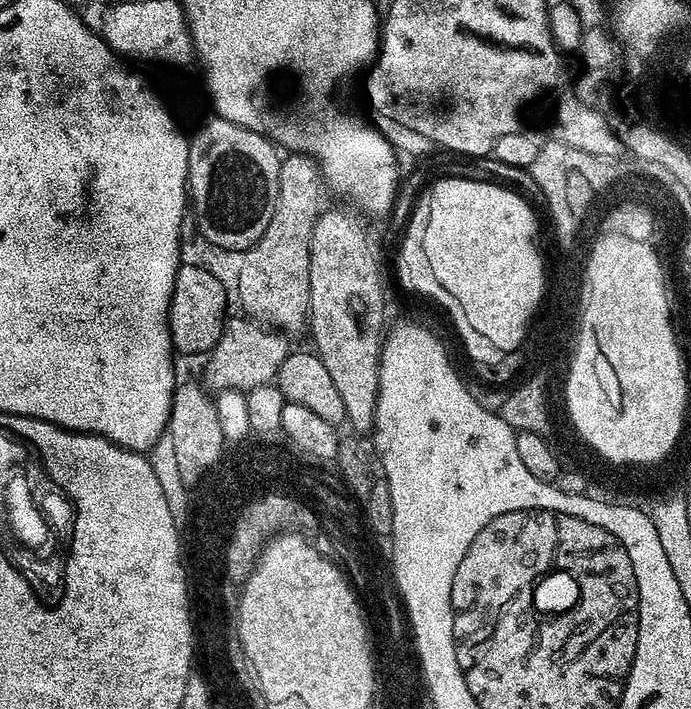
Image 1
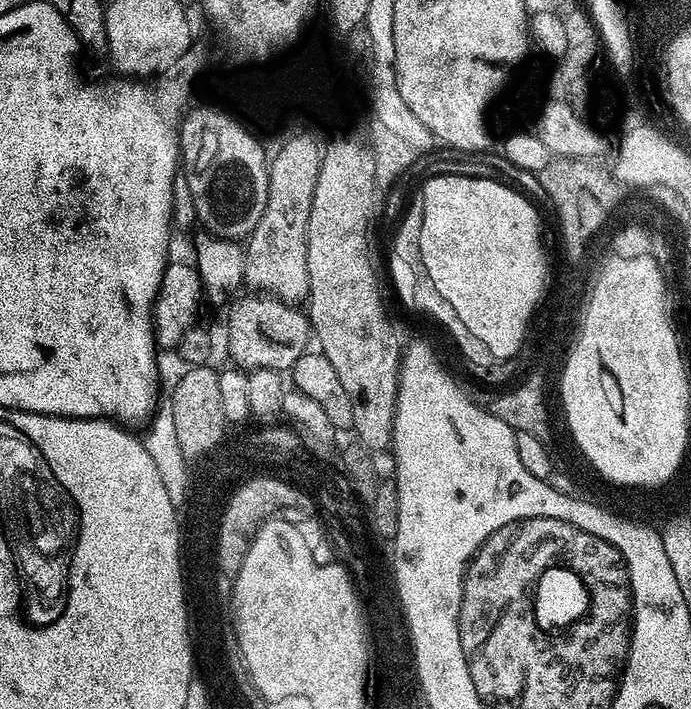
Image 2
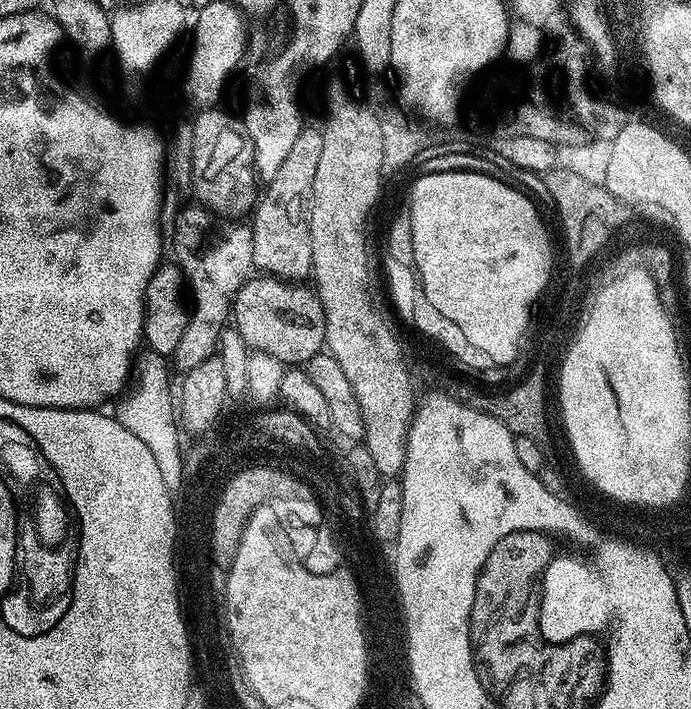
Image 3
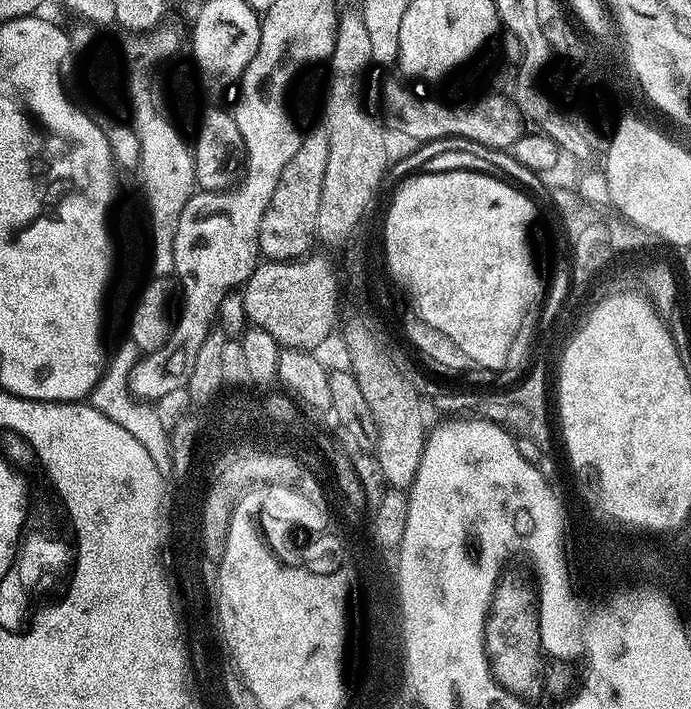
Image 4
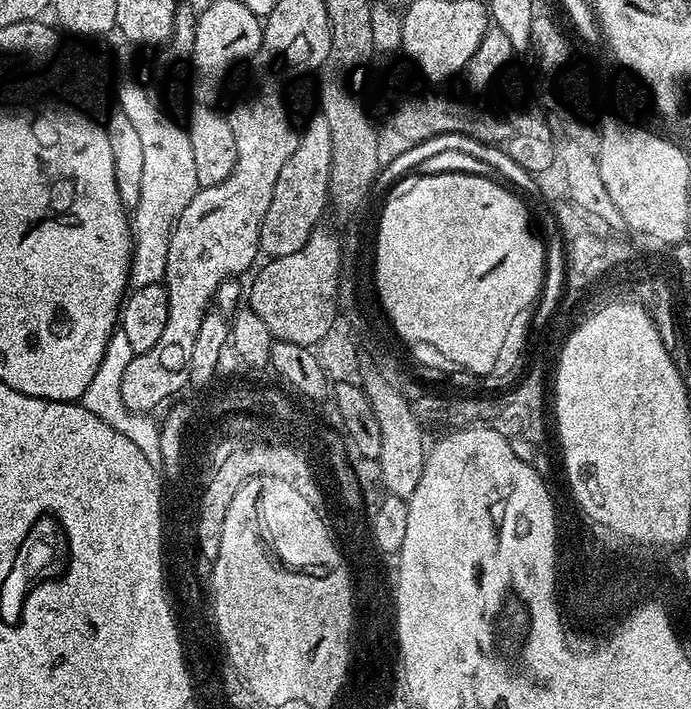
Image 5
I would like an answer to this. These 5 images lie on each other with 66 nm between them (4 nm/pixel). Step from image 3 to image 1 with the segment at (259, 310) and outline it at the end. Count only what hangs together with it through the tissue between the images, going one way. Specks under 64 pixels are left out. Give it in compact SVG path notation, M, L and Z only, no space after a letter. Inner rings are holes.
M251 318L227 321L224 336L216 343L207 357L203 383L213 393L242 392L247 394L258 386L275 381L282 362L286 362L290 351L289 337Z

